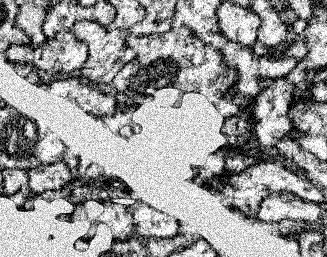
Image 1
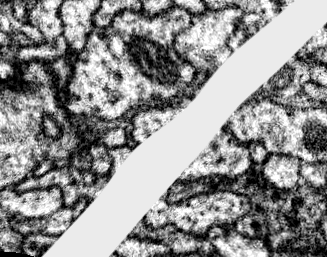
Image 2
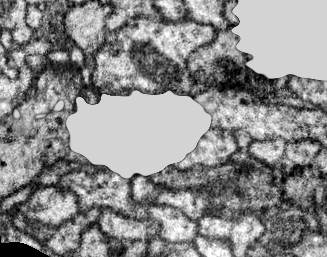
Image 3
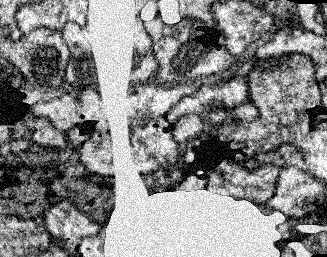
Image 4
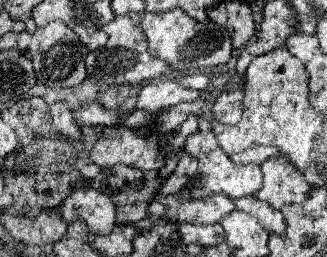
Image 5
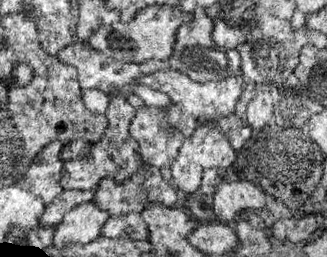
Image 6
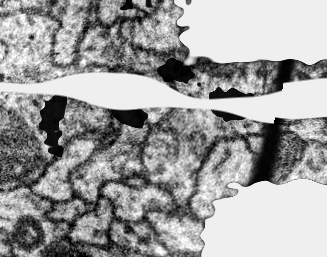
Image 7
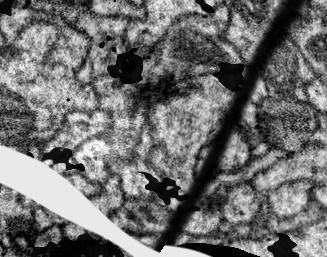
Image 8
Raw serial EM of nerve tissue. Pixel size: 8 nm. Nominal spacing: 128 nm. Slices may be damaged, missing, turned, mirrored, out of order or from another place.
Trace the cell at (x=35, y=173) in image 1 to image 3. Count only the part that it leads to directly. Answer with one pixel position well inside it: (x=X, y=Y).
(x=270, y=151)

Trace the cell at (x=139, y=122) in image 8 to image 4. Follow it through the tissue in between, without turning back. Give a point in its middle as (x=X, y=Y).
(x=230, y=182)

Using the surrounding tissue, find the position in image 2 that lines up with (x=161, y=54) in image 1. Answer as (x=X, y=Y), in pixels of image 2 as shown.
(x=154, y=42)

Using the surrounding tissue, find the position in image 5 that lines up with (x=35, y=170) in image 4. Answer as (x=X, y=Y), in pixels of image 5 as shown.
(x=53, y=169)

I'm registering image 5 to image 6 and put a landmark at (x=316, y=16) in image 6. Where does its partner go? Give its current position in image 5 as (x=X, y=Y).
(x=12, y=15)

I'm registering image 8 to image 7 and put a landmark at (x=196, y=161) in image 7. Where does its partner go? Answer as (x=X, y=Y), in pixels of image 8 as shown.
(x=190, y=147)

